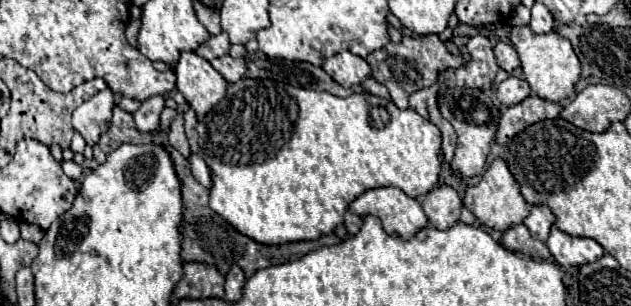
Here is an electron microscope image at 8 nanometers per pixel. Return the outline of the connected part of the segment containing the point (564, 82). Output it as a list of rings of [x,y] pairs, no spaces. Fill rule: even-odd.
[[[512,25],[510,27],[510,41],[512,41],[514,49],[518,51],[524,77],[526,77],[530,89],[538,97],[558,103],[574,93],[574,85],[580,77],[580,61],[574,55],[574,49],[568,39],[560,37],[554,31],[548,35],[538,35],[528,25],[522,25],[522,27]]]

